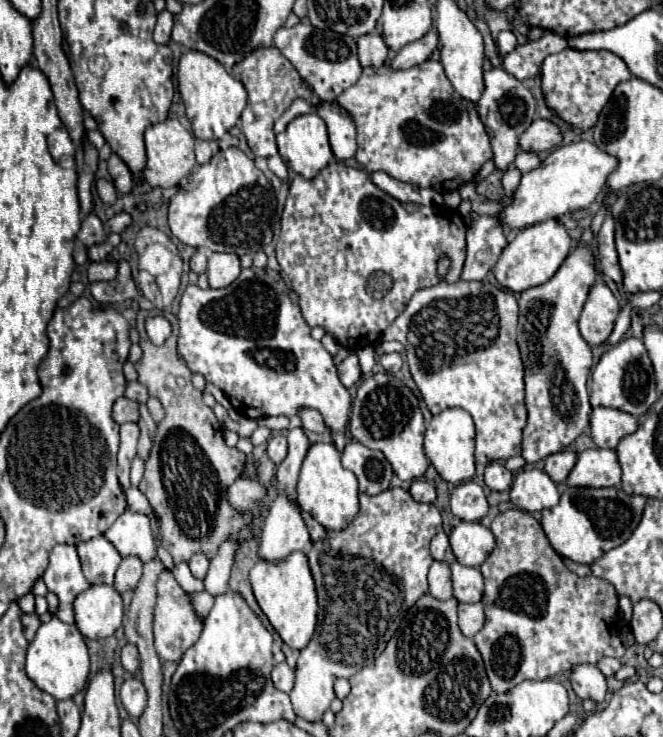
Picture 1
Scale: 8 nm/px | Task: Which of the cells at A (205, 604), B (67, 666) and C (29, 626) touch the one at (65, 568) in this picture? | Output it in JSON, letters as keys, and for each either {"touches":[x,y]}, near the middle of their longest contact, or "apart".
{"A":"apart","B":{"touches":[63,621]},"C":"apart"}

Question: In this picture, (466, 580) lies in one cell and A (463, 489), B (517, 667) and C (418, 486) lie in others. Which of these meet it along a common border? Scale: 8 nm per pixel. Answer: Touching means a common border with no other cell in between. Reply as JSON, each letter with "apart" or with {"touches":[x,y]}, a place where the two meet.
{"A":"apart","B":{"touches":[483,582]},"C":"apart"}

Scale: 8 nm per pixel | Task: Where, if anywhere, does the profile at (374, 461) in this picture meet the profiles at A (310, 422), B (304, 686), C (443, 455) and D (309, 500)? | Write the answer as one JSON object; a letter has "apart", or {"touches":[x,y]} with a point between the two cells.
{"A":"apart","B":{"touches":[375,493]},"C":"apart","D":{"touches":[350,471]}}

